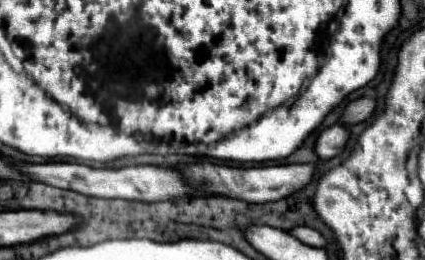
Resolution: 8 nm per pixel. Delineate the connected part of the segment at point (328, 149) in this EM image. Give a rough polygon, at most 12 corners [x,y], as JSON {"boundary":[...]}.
{"boundary":[[343,125],[321,131],[315,153],[333,159],[349,141]]}

